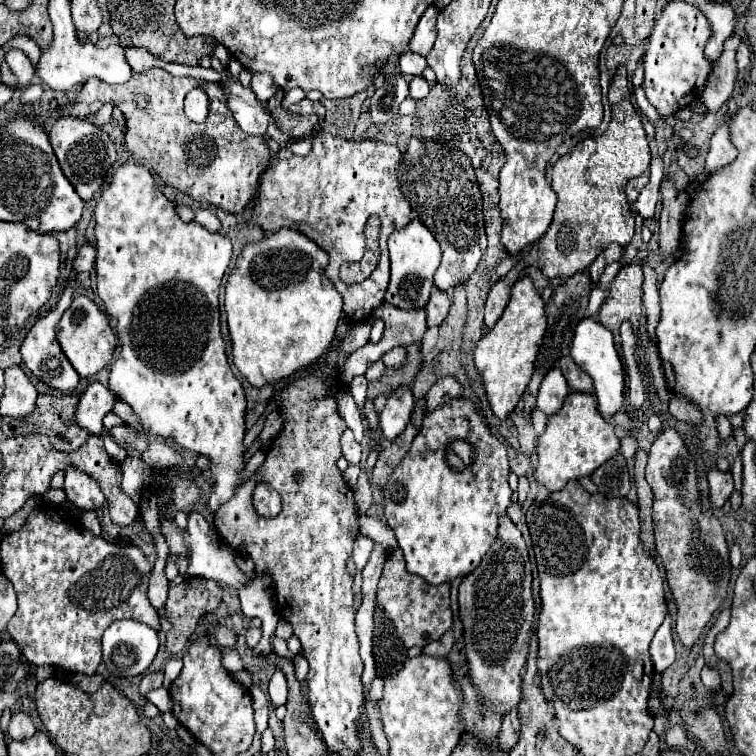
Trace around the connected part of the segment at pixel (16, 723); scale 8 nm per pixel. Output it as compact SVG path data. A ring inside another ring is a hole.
M15 713L11 723L9 723L9 735L15 741L23 741L23 739L31 739L35 735L35 725L31 721L31 717L27 713Z

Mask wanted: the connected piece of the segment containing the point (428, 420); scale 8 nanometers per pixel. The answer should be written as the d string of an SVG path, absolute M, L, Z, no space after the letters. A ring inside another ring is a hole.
M451 399L447 405L425 415L423 429L415 435L411 451L393 471L393 477L389 477L389 485L383 493L385 519L405 555L407 571L423 577L431 585L451 583L457 577L473 573L497 539L499 517L503 517L511 505L513 491L507 477L509 463L505 445L479 419L471 401Z

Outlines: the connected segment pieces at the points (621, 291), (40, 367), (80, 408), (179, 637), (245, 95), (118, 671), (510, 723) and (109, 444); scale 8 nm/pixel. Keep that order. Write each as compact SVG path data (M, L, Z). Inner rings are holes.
M639 263L625 265L615 281L611 283L609 297L601 305L599 311L599 323L605 325L613 337L615 345L619 349L619 325L623 321L629 321L633 325L633 331L639 333L639 319L641 319L641 297L643 297L643 269Z
M65 287L63 295L61 295L61 299L59 299L59 303L57 303L57 307L55 307L49 315L45 315L43 319L39 319L39 321L31 327L31 331L27 333L27 337L25 337L23 345L21 345L21 357L23 357L25 367L27 367L39 381L43 381L45 385L49 385L49 387L53 387L53 389L59 389L59 391L75 391L77 385L79 385L79 375L77 375L77 371L73 369L73 365L69 363L69 359L65 357L65 353L61 351L61 347L59 347L59 343L57 343L57 339L55 339L55 325L57 325L59 317L63 315L63 311L71 305L71 297L73 297L73 289L71 289L71 287Z
M93 381L79 399L75 411L75 423L93 435L101 435L103 417L113 409L113 405L115 405L113 393L99 381Z
M187 577L183 583L169 589L169 599L165 605L165 613L167 613L167 619L171 623L171 629L167 631L167 651L169 653L177 655L185 649L185 645L189 643L189 637L193 635L193 631L197 627L199 617L205 613L211 613L219 607L221 593L223 593L223 589L215 581L197 579L197 577Z
M235 58L229 62L229 72L232 77L229 81L221 81L225 91L229 91L229 107L235 115L235 121L247 135L265 135L269 123L271 123L271 113L265 109L261 101L257 101L255 93L251 89L241 87L237 81L243 65Z
M115 621L103 635L103 663L113 677L145 673L157 649L157 631L139 621Z
M513 709L511 713L507 713L503 717L503 727L501 727L501 737L499 737L499 745L509 751L513 749L513 745L517 745L519 741L519 731L521 731L521 723L517 717L517 711Z
M105 435L105 437L103 437L103 441L105 441L105 449L107 449L107 453L109 453L115 461L123 463L123 459L127 457L127 451L125 451L123 447L119 447L119 445L111 439L111 435Z

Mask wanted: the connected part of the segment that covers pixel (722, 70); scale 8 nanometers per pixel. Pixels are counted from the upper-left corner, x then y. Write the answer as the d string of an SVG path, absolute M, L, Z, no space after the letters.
M739 35L729 37L729 41L725 41L725 49L715 63L713 73L707 79L707 85L701 93L701 101L703 101L703 107L707 113L717 113L733 93L733 85L737 79L735 51L737 51L739 43L741 43Z

